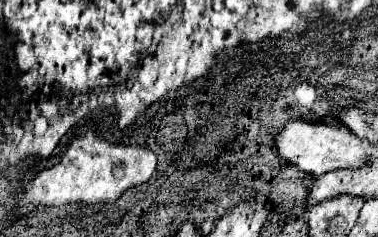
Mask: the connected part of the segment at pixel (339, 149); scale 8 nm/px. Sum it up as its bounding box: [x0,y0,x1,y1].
[275,119,351,177]

